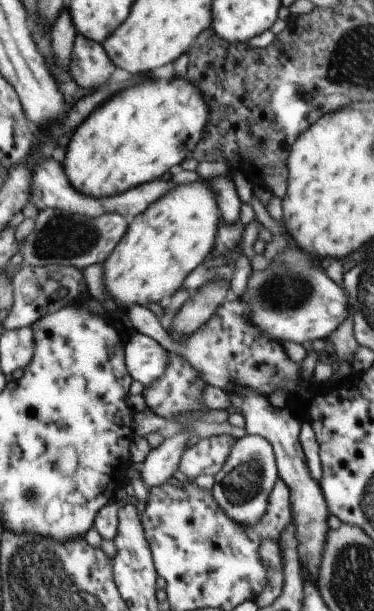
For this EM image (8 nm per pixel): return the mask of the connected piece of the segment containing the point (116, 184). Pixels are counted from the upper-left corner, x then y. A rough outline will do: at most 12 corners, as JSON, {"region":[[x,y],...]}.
{"region":[[145,78],[75,128],[63,172],[119,194],[179,166],[209,106]]}

